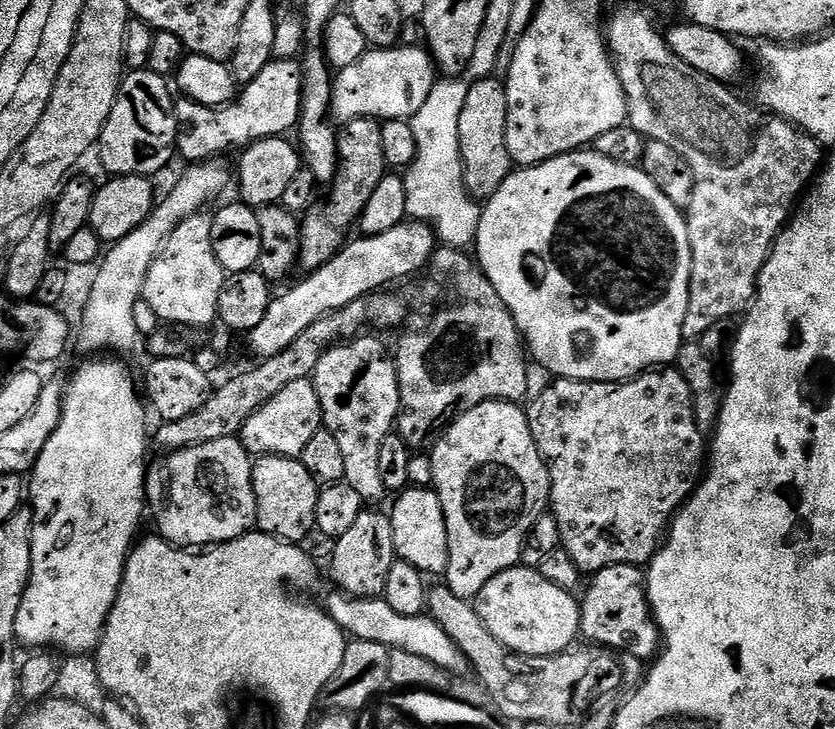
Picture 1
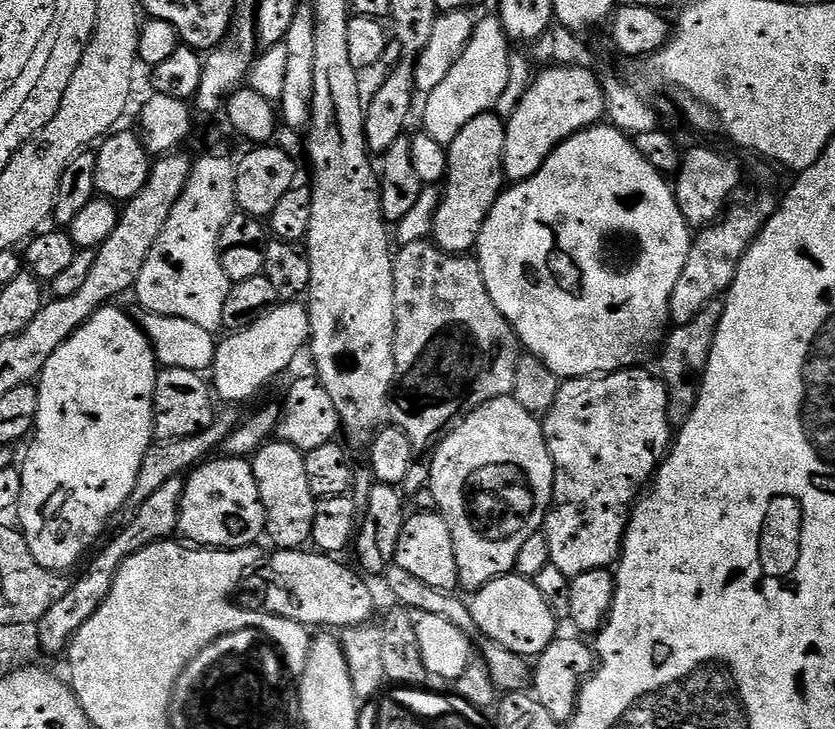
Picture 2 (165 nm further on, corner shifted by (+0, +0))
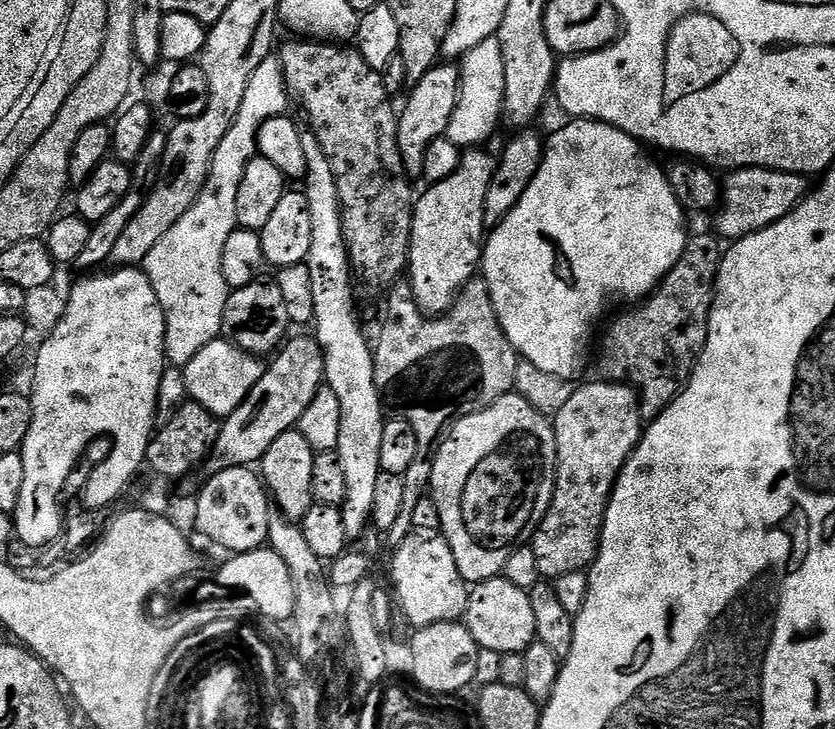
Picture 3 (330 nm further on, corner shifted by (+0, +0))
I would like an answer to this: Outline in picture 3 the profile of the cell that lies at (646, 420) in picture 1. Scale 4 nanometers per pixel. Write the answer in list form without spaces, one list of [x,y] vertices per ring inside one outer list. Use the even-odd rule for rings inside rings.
[[[599,382],[584,384],[575,389],[570,400],[554,415],[556,430],[556,487],[552,501],[540,518],[540,523],[530,537],[534,550],[534,562],[538,564],[541,577],[555,578],[571,572],[582,572],[592,566],[600,548],[600,530],[612,487],[620,477],[624,464],[632,457],[642,435],[642,421],[638,397],[627,384]]]

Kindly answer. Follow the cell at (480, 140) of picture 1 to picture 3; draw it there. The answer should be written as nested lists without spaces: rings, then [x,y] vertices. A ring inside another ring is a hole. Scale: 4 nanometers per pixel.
[[[476,146],[469,147],[460,157],[458,170],[454,170],[450,178],[425,187],[425,192],[421,196],[419,193],[412,209],[412,241],[408,247],[406,283],[412,290],[416,307],[428,318],[442,316],[452,307],[461,288],[477,275],[477,265],[482,260],[482,245],[486,240],[484,203],[486,190],[490,190],[490,178],[494,178],[497,161],[490,153],[480,151],[484,150]]]

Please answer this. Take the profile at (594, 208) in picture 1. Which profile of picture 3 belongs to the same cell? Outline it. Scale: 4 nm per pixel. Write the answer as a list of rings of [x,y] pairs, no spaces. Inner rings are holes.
[[[576,118],[568,123],[572,124],[558,129],[549,140],[547,137],[542,148],[540,165],[530,186],[526,186],[522,198],[518,198],[514,210],[506,214],[504,221],[487,233],[486,243],[482,248],[482,279],[488,284],[492,305],[496,311],[496,321],[500,324],[504,336],[525,361],[533,364],[538,370],[545,371],[546,374],[563,378],[572,378],[579,370],[580,363],[584,360],[584,351],[588,348],[588,339],[592,336],[592,327],[599,322],[600,315],[607,308],[619,309],[621,306],[628,306],[651,296],[664,279],[664,275],[678,262],[678,258],[682,258],[684,248],[690,239],[689,233],[684,233],[684,219],[686,219],[684,207],[680,205],[678,198],[674,198],[674,190],[670,190],[665,169],[659,168],[644,153],[647,151],[640,141],[627,136],[614,126],[603,124],[600,120]]]

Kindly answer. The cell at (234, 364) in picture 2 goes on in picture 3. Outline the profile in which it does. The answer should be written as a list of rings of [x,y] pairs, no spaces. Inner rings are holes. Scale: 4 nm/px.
[[[221,338],[210,342],[189,364],[183,365],[184,384],[195,403],[200,404],[211,416],[223,418],[228,416],[238,406],[242,406],[244,399],[254,390],[254,386],[262,378],[265,365],[255,356],[235,348],[233,344]]]

